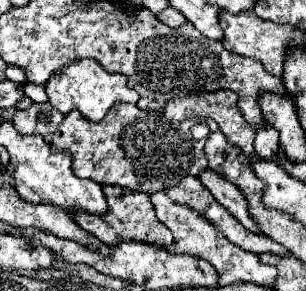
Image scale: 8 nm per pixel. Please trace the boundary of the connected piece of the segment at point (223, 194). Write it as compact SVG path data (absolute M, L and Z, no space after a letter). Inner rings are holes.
M206 170L198 176L202 180L202 184L212 192L212 196L216 198L216 202L220 206L224 206L234 218L238 218L240 224L244 224L244 228L248 228L250 232L260 232L258 224L252 220L252 216L248 214L248 204L246 204L246 198L242 196L242 192L230 184L224 176L218 176L216 172L212 170Z

